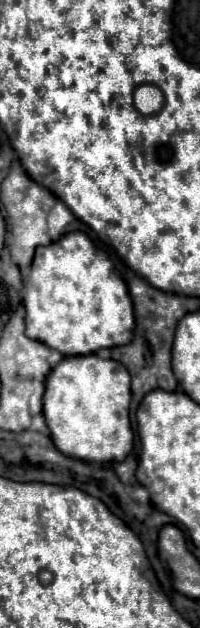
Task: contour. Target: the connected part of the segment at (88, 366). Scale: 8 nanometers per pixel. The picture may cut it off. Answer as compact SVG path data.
M98 355L64 357L46 377L42 413L52 443L68 457L94 463L124 461L134 445L128 407L130 375L114 359L100 359Z

